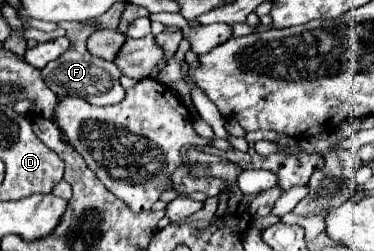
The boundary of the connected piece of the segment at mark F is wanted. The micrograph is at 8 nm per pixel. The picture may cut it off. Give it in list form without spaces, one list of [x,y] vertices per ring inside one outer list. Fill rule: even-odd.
[[[29,19],[26,22],[28,27],[36,28],[44,32],[51,32],[52,30],[60,27],[66,29],[66,37],[70,37],[70,49],[50,61],[44,69],[42,69],[42,77],[44,77],[44,83],[58,95],[72,95],[72,93],[78,93],[80,97],[84,99],[94,99],[96,105],[116,105],[124,99],[124,87],[120,85],[120,69],[110,63],[110,61],[102,61],[100,57],[94,57],[88,53],[86,49],[86,37],[94,33],[94,25],[88,25],[88,23],[82,22],[60,22],[50,23],[37,19]]]

